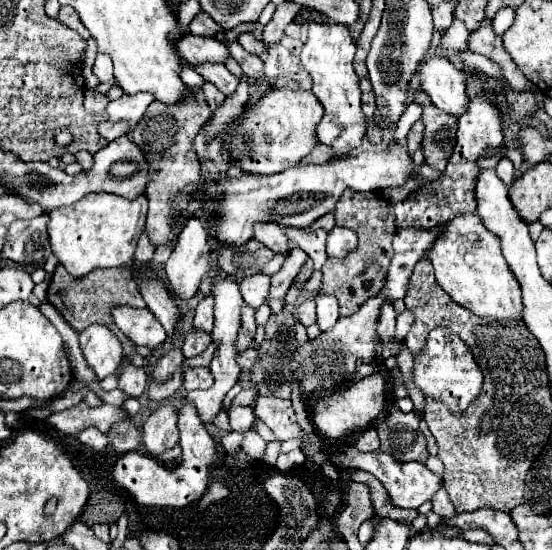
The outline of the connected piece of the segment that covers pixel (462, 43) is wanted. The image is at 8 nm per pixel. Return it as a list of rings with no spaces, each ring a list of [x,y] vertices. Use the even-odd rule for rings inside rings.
[[[458,18],[452,20],[452,26],[444,32],[440,44],[442,48],[436,48],[436,54],[440,56],[448,56],[454,54],[458,50],[466,50],[466,40],[468,40],[468,28],[464,26],[464,22],[460,22]]]

